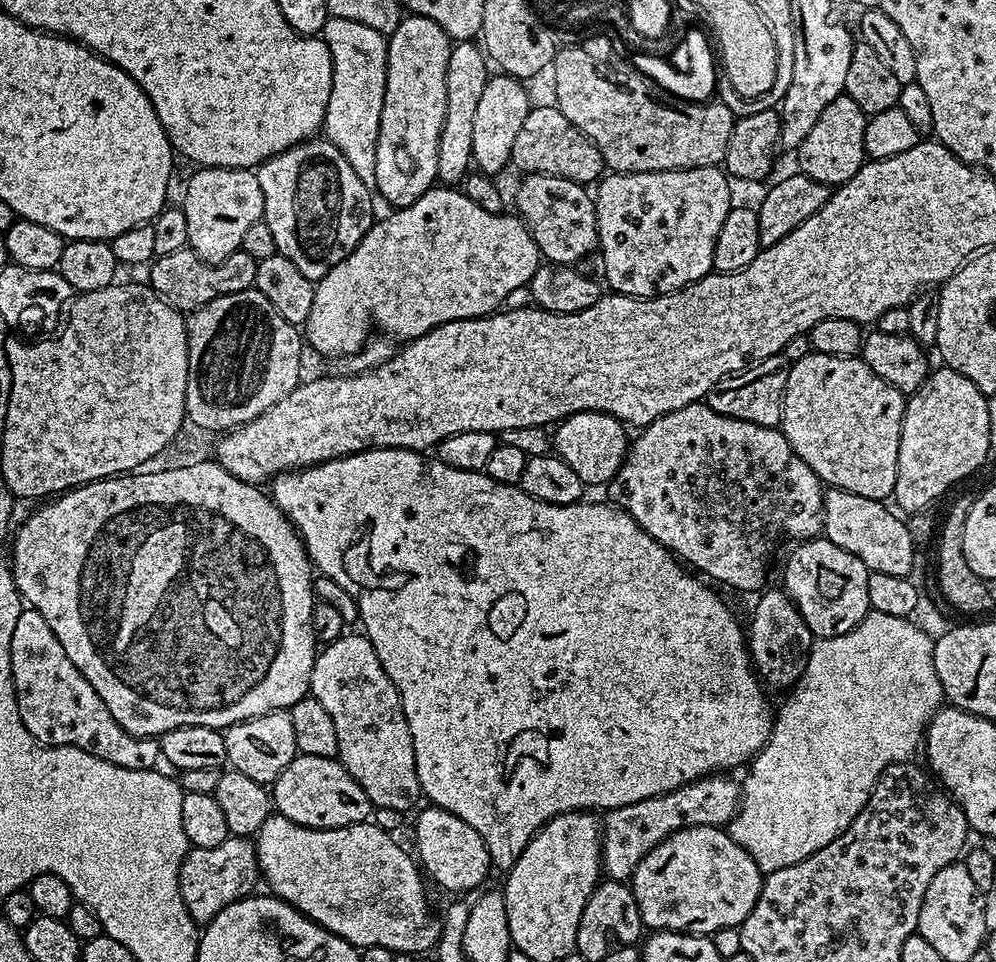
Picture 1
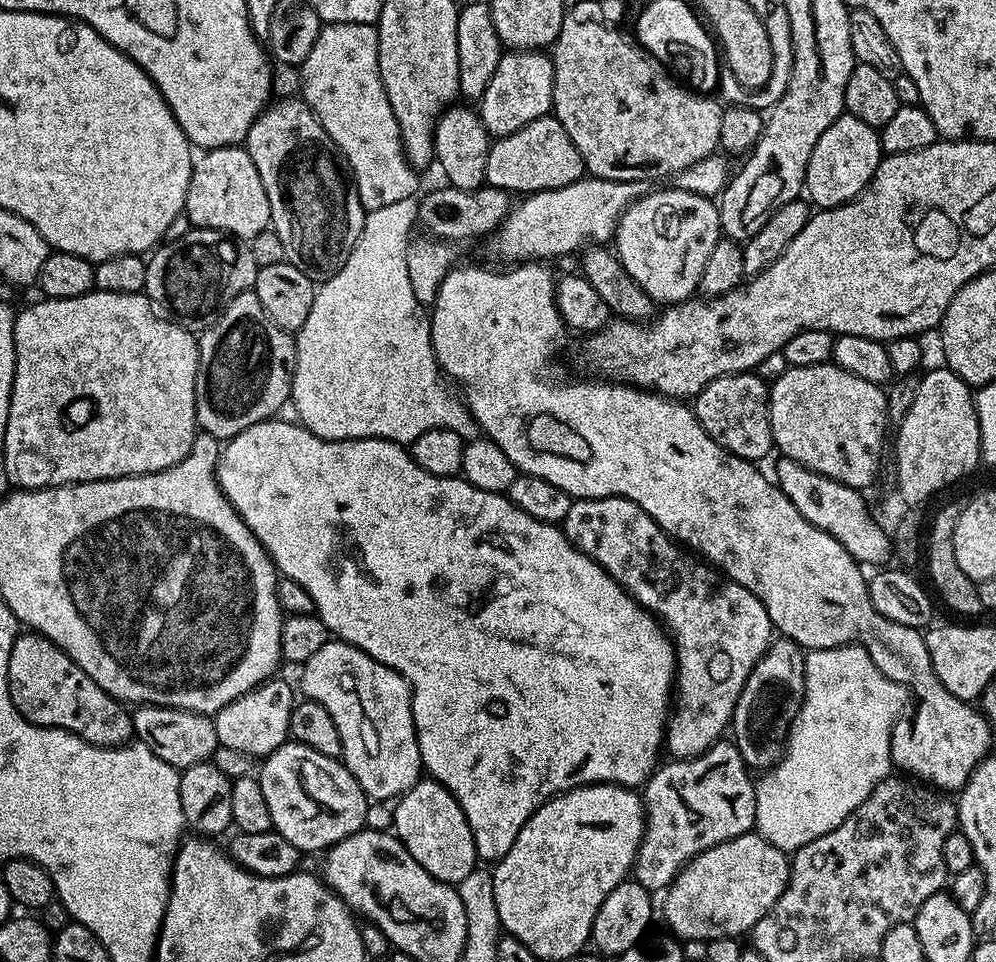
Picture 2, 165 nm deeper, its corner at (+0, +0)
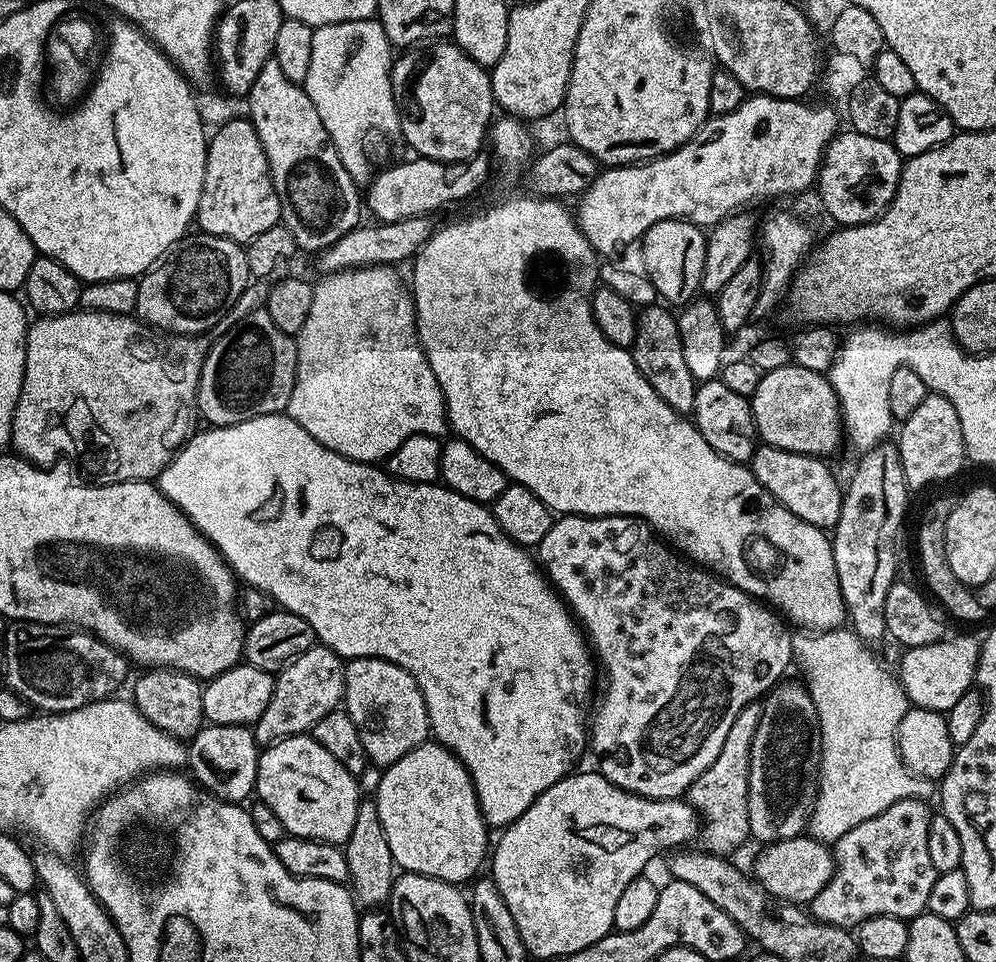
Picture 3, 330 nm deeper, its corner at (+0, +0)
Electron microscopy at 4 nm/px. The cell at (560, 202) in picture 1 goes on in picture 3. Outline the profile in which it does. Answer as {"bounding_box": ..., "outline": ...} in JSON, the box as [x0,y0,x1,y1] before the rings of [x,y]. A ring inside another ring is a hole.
{"bounding_box":[630,306,698,414],"outline":[[[659,306],[645,307],[636,317],[636,337],[630,349],[634,362],[654,386],[654,390],[667,402],[675,412],[681,414],[691,413],[696,397],[698,381],[690,374],[686,367],[686,358],[682,354],[682,338],[678,334],[678,319],[667,312],[667,307]]]}

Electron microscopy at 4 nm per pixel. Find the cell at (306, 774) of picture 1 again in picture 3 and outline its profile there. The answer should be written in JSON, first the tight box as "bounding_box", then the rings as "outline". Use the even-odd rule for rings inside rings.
{"bounding_box":[254,734,362,846],"outline":[[[301,734],[269,744],[261,751],[254,792],[259,803],[270,806],[270,810],[278,814],[278,822],[282,822],[287,835],[343,846],[350,838],[350,830],[354,830],[354,818],[358,818],[358,806],[362,799],[356,784],[359,784],[357,777],[352,776],[338,758],[333,758],[330,750],[323,748],[311,735]]]}

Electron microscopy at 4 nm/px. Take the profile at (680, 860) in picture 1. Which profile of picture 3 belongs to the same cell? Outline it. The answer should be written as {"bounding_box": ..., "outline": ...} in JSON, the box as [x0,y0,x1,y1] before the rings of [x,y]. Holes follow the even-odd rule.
{"bounding_box":[756,834,836,906],"outline":[[[801,834],[769,844],[756,860],[756,872],[760,885],[767,889],[769,897],[780,902],[799,906],[807,905],[830,882],[836,869],[833,849],[825,841],[815,840],[811,834]],[[777,896],[777,898],[776,898]]]}

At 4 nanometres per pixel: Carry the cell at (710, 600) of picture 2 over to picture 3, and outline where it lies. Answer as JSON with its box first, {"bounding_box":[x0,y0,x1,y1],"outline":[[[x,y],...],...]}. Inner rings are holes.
{"bounding_box":[538,515,794,800],"outline":[[[561,515],[550,526],[546,538],[542,538],[538,546],[539,567],[583,628],[595,659],[602,669],[603,679],[604,676],[608,679],[604,684],[604,693],[596,704],[596,713],[593,716],[591,713],[590,716],[590,752],[596,755],[595,767],[601,776],[614,782],[614,786],[651,800],[674,800],[683,797],[688,787],[714,762],[714,758],[718,758],[726,742],[726,734],[730,734],[730,726],[734,726],[738,714],[747,704],[759,701],[781,683],[785,679],[784,671],[787,670],[788,663],[791,665],[794,660],[793,633],[789,625],[767,603],[757,600],[755,596],[749,596],[741,588],[736,588],[711,571],[689,562],[667,546],[669,547],[653,529],[634,516],[566,515]]]}

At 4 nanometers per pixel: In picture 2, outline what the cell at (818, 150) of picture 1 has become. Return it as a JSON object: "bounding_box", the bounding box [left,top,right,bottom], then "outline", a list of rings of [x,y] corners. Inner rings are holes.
{"bounding_box":[804,114,881,209],"outline":[[[842,114],[832,123],[830,130],[826,130],[822,138],[818,138],[818,146],[814,146],[814,154],[810,154],[810,162],[804,175],[807,199],[813,205],[816,203],[817,209],[851,204],[864,193],[868,183],[874,178],[881,159],[879,131],[866,126],[866,122],[858,118]]]}

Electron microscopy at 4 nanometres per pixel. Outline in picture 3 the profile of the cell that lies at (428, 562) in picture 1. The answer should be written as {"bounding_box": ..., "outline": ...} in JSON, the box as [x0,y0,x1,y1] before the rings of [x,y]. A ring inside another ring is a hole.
{"bounding_box":[158,414,598,830],"outline":[[[277,414],[275,416],[259,416],[258,418],[250,418],[246,422],[238,422],[237,424],[226,424],[223,426],[208,426],[203,430],[197,431],[192,439],[173,456],[164,469],[161,470],[158,477],[158,487],[160,493],[170,502],[174,502],[174,506],[178,506],[182,510],[182,514],[186,514],[189,522],[196,527],[197,530],[205,536],[208,541],[220,552],[221,558],[227,563],[233,573],[247,587],[257,588],[268,593],[277,605],[285,612],[293,612],[302,618],[306,618],[306,622],[310,622],[310,626],[314,630],[317,641],[326,648],[333,648],[341,658],[359,658],[362,656],[377,656],[380,660],[389,660],[398,666],[402,666],[402,670],[406,670],[418,682],[418,686],[422,690],[422,698],[426,702],[426,710],[428,711],[428,726],[431,735],[434,737],[435,743],[445,744],[457,758],[464,763],[466,770],[470,774],[470,778],[474,782],[474,790],[476,797],[480,803],[480,809],[484,815],[484,820],[488,823],[489,829],[503,830],[512,824],[527,810],[534,802],[534,798],[538,798],[538,794],[542,794],[546,790],[550,790],[550,786],[554,786],[554,782],[558,782],[564,776],[569,775],[577,767],[576,764],[580,760],[580,755],[586,752],[586,712],[580,709],[580,704],[584,704],[588,700],[588,695],[592,692],[592,683],[595,682],[596,676],[598,680],[598,668],[594,663],[594,653],[584,635],[583,628],[580,627],[575,616],[572,615],[567,604],[560,599],[560,593],[556,591],[548,582],[547,576],[538,567],[537,561],[534,559],[527,547],[516,544],[508,535],[498,526],[498,522],[492,517],[491,507],[474,502],[470,498],[466,498],[462,494],[458,494],[454,490],[444,487],[443,483],[435,484],[415,484],[414,482],[406,482],[405,480],[397,480],[388,475],[383,467],[376,464],[363,464],[357,460],[346,458],[342,454],[338,454],[334,450],[330,450],[326,446],[322,446],[322,442],[318,442],[318,438],[310,438],[310,434],[306,434],[306,430],[302,430],[302,426],[298,426],[298,422],[294,422],[286,414]]]}

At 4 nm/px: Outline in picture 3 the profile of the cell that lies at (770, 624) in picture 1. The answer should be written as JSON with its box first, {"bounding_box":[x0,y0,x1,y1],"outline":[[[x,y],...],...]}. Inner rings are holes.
{"bounding_box":[748,682,822,845],"outline":[[[781,682],[763,697],[760,721],[750,746],[750,774],[748,775],[748,831],[751,839],[761,840],[761,845],[777,844],[801,835],[807,829],[808,819],[816,804],[820,779],[822,734],[816,703],[803,683]]]}

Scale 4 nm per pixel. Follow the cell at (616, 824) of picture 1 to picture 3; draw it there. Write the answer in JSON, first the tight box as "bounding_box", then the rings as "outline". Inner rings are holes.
{"bounding_box":[686,702,760,854],"outline":[[[753,702],[747,704],[738,714],[734,726],[730,726],[730,734],[726,734],[726,742],[714,758],[714,762],[697,780],[688,787],[686,799],[697,813],[702,817],[702,844],[703,851],[714,852],[717,854],[732,854],[732,851],[739,846],[745,839],[749,839],[748,831],[748,775],[750,774],[750,746],[754,742],[756,727],[760,721],[759,703]]]}

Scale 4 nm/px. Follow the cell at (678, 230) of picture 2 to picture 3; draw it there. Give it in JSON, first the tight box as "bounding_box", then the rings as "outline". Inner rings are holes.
{"bounding_box":[642,220,706,306],"outline":[[[688,220],[654,222],[642,237],[646,275],[656,288],[656,295],[669,305],[684,306],[697,295],[706,262],[706,232]]]}

